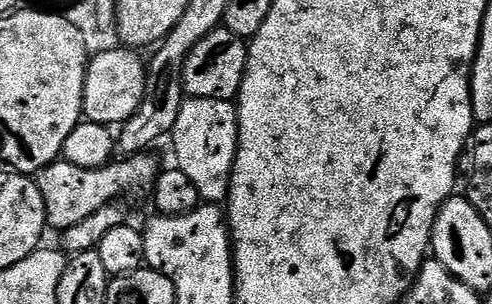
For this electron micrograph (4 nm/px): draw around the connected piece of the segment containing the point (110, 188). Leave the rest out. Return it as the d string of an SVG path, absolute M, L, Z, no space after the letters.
M144 153L142 155L129 155L120 158L118 161L112 161L105 167L97 169L85 169L81 165L73 165L66 161L56 161L50 163L48 167L39 172L37 182L41 189L41 197L45 197L45 213L47 214L48 228L55 233L62 233L69 229L69 225L78 225L80 221L85 221L85 217L97 213L107 203L113 203L122 200L122 195L135 195L138 191L150 192L155 186L155 179L160 173L161 164L154 159L154 154Z

